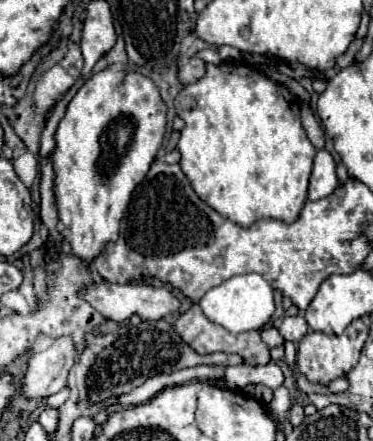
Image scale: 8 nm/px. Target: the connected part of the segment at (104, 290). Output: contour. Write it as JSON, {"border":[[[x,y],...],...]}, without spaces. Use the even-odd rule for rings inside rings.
{"border":[[[101,281],[101,283],[91,283],[89,287],[79,291],[79,297],[83,297],[87,303],[91,303],[105,319],[123,323],[127,321],[133,313],[137,313],[141,319],[163,319],[169,313],[179,311],[179,301],[163,287],[151,287],[151,285],[135,285],[135,283],[111,283],[111,281]]]}

